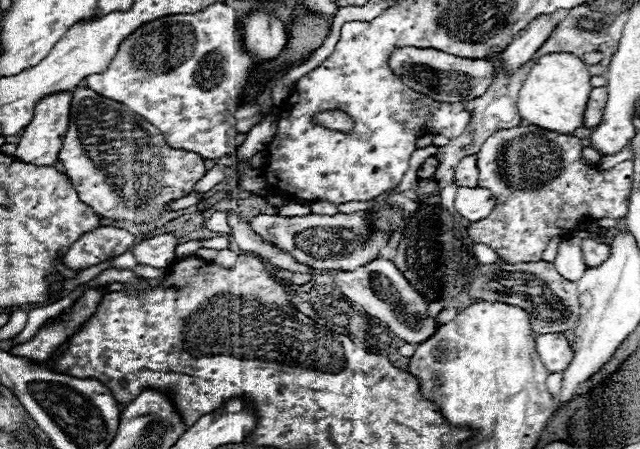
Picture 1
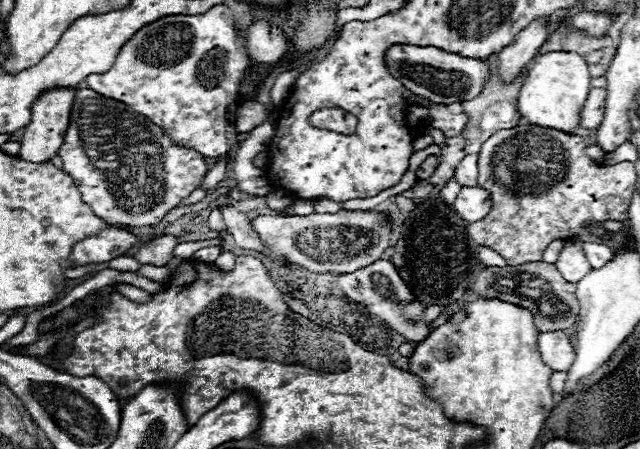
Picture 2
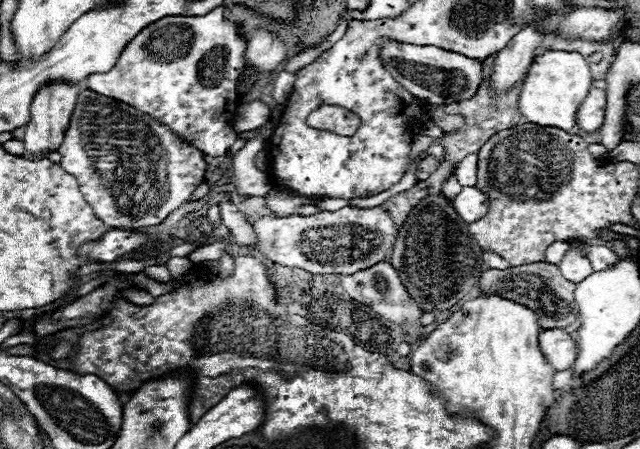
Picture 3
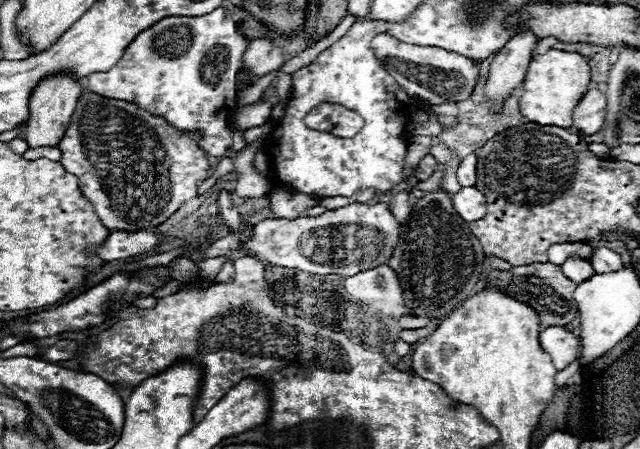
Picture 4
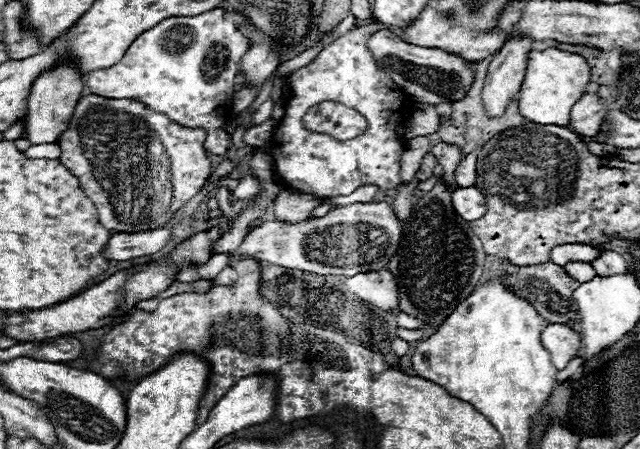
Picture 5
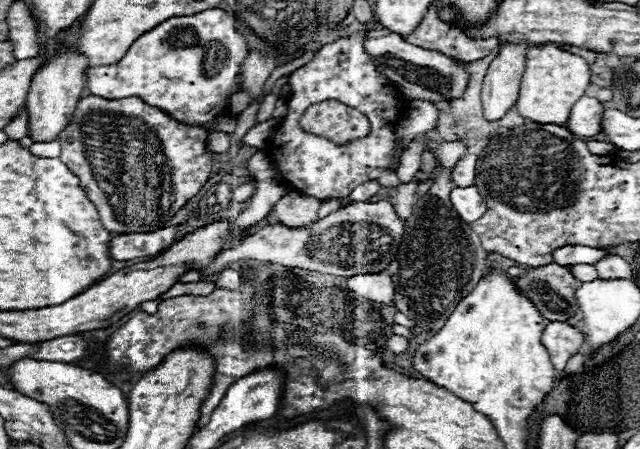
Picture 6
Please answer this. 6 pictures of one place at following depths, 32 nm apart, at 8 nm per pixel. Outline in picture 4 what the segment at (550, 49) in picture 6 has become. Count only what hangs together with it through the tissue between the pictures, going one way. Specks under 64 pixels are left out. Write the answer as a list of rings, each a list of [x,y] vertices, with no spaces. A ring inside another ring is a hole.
[[[550,48],[544,54],[532,54],[520,94],[520,114],[542,126],[572,126],[572,110],[584,98],[590,84],[590,66],[584,56]]]

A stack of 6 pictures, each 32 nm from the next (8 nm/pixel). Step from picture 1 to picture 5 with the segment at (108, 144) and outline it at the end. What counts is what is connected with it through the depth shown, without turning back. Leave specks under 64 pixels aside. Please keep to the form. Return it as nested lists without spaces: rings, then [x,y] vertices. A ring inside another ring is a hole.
[[[86,94],[78,100],[74,116],[58,138],[62,156],[60,162],[80,180],[80,188],[94,202],[100,222],[110,232],[144,232],[162,228],[176,210],[180,210],[192,196],[200,192],[212,174],[212,164],[202,142],[206,132],[202,128],[184,128],[168,120],[166,114],[146,108],[138,100],[122,98],[110,100],[96,94]]]

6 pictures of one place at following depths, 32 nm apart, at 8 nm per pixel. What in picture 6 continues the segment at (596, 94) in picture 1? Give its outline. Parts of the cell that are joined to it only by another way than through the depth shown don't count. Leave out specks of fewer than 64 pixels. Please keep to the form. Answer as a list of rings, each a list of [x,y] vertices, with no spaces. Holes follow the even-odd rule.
[[[582,96],[570,112],[568,122],[564,124],[574,136],[578,138],[590,138],[596,136],[598,132],[602,132],[600,128],[600,118],[602,118],[602,110],[606,110],[596,98],[590,96]]]

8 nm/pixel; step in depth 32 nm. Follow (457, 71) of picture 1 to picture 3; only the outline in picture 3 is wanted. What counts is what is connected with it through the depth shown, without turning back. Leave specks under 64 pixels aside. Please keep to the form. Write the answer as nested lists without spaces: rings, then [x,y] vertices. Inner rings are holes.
[[[380,38],[380,58],[384,68],[400,82],[412,96],[422,98],[430,104],[450,104],[462,102],[476,94],[478,84],[482,82],[482,62],[466,58],[456,52],[448,52],[436,46],[416,46],[404,44],[390,38]]]

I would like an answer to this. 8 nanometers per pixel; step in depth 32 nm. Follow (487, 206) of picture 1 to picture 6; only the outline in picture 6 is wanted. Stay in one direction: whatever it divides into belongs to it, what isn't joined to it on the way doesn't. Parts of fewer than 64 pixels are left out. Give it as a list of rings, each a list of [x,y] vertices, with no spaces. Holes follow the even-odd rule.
[[[456,186],[450,192],[450,202],[452,202],[454,210],[458,212],[458,216],[468,224],[476,222],[486,212],[486,204],[476,186],[466,186],[466,188]]]

